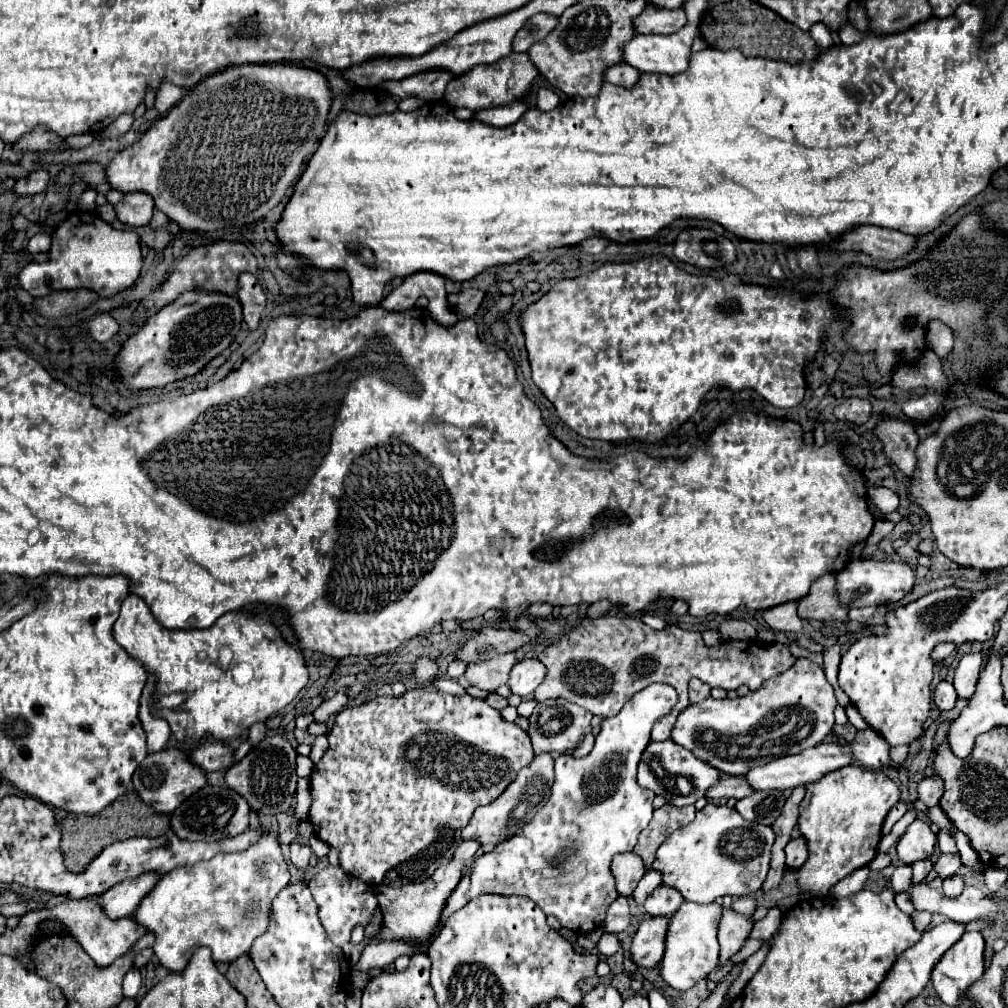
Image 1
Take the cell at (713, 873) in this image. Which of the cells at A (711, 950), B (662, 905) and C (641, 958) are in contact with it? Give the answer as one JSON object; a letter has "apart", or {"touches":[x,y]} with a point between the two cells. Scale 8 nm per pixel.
{"A":{"touches":[699,904]},"B":{"touches":[675,890]},"C":"apart"}

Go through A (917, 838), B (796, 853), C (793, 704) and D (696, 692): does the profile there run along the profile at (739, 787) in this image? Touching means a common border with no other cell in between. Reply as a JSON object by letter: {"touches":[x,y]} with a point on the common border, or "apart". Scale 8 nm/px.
{"A":"apart","B":"apart","C":{"touches":[732,775]},"D":"apart"}

